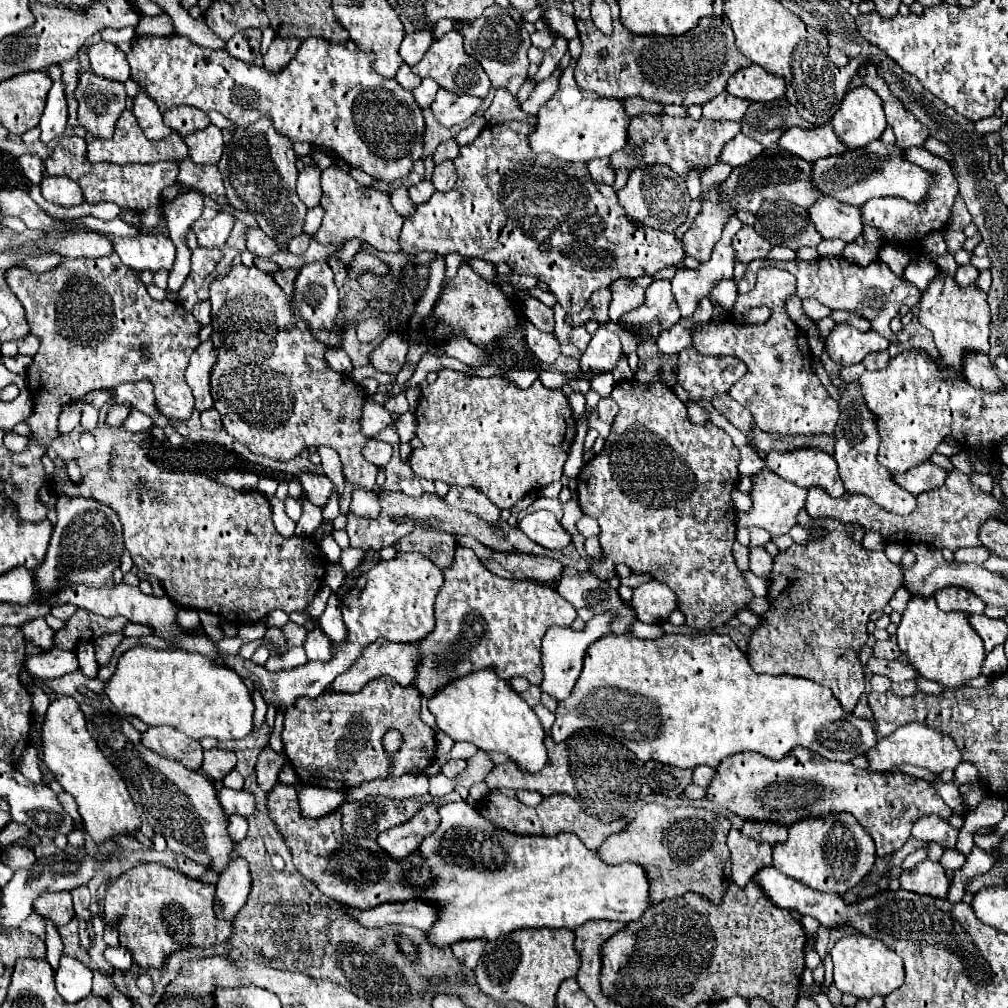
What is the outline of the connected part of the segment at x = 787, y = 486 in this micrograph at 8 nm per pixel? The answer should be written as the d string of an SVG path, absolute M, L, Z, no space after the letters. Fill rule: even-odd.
M761 469L759 473L755 473L751 477L751 481L753 481L753 487L751 487L753 511L751 513L738 513L737 527L749 527L752 525L763 527L771 535L771 539L789 533L789 529L797 523L799 511L805 507L807 489L797 487L795 483L781 479L771 469Z

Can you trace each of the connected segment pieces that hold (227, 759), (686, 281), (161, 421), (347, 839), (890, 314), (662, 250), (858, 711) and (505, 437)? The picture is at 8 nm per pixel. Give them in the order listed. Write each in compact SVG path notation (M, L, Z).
M209 749L209 751L205 751L201 771L213 781L221 781L235 767L235 763L237 763L237 757L233 751Z
M731 215L723 227L723 237L715 245L715 251L707 263L699 263L697 269L679 269L677 275L671 279L673 285L673 295L675 301L681 309L683 317L693 315L697 301L703 295L709 295L711 289L721 281L721 279L731 279L733 277L733 247L731 239L733 235L743 227L743 223Z
M148 379L121 384L114 390L114 395L115 404L129 403L132 408L149 415L153 424L163 429L172 446L179 448L185 444L183 437L173 429L167 417L161 414L155 406L153 385Z
M277 783L267 793L265 805L269 817L275 821L279 835L293 855L293 865L297 867L297 871L333 901L343 901L349 907L373 909L387 901L413 899L411 889L403 887L401 875L405 867L421 863L421 857L417 853L411 853L405 861L397 863L377 845L377 841L347 835L341 823L341 809L335 811L335 815L325 815L325 819L303 819L303 815L299 815L295 785Z
M817 257L815 261L807 263L801 259L793 261L781 261L781 269L787 269L797 277L797 297L799 299L817 299L819 303L827 305L829 309L841 309L857 313L859 317L871 321L871 329L883 335L885 339L893 339L897 343L895 335L889 333L889 323L893 317L897 317L897 311L901 305L917 305L921 295L917 287L909 281L903 281L895 277L895 273L883 263L883 261L871 261L867 267L859 267L843 257Z
M507 121L499 125L485 125L475 141L463 145L453 159L457 169L457 183L447 193L433 193L433 197L417 205L415 213L405 219L401 229L401 249L407 255L423 251L447 255L457 251L467 257L479 257L493 265L507 263L515 273L531 273L551 287L559 305L567 313L579 313L591 293L609 287L619 277L637 279L643 273L657 273L667 265L677 265L685 259L681 241L673 233L635 225L625 217L617 205L617 193L603 183L591 179L585 163L567 163L547 153L533 153L527 135L534 127L525 121Z
M861 695L861 697L859 697L859 703L855 705L853 715L855 715L855 717L859 717L859 719L867 719L867 721L875 727L875 719L873 719L871 709L869 709L869 705L867 705L867 695Z
M441 369L437 375L435 383L421 389L415 411L417 437L423 441L423 449L411 453L409 465L417 477L445 481L447 485L475 487L499 509L511 509L533 489L541 489L561 479L563 463L577 429L569 401L561 389L547 389L537 379L523 391L501 377L473 377L453 369Z

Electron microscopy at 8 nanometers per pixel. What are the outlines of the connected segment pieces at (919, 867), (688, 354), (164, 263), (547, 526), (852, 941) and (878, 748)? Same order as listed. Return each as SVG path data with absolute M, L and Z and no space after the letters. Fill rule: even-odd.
M921 861L911 871L905 871L901 877L901 889L913 891L919 895L931 897L947 897L949 893L949 877L947 871L933 861Z
M685 349L679 353L677 363L677 383L693 397L693 399L707 399L711 401L715 395L725 395L729 387L745 375L745 365L737 357L707 357L699 355L695 349Z
M95 231L97 235L105 235L113 247L113 251L121 257L121 261L133 271L159 271L173 269L175 263L175 245L169 237L163 235L139 235L139 237L115 237L111 233Z
M537 511L537 513L525 515L517 525L531 541L539 543L545 549L555 551L571 543L571 535L563 529L563 525L549 511Z
M863 933L847 935L835 943L835 947L829 951L833 959L833 981L841 993L851 993L859 999L869 999L875 995L889 995L891 991L899 989L903 985L903 963L901 957L891 951L883 941L871 939Z
M919 723L903 725L897 731L893 731L891 735L881 737L877 741L877 745L871 747L871 751L867 751L865 757L869 759L869 769L871 771L889 771L893 767L909 763L909 765L917 765L917 767L929 769L933 773L941 773L945 769L953 771L961 763L961 753L957 749L957 745L947 735L939 735L931 727L919 725Z

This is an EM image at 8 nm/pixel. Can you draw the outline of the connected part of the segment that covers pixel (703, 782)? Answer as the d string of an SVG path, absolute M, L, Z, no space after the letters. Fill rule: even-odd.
M707 765L695 767L695 771L693 771L693 783L695 783L695 785L701 785L701 787L707 787L707 785L711 783L713 773L715 773L715 771L713 771L711 767L707 767Z

